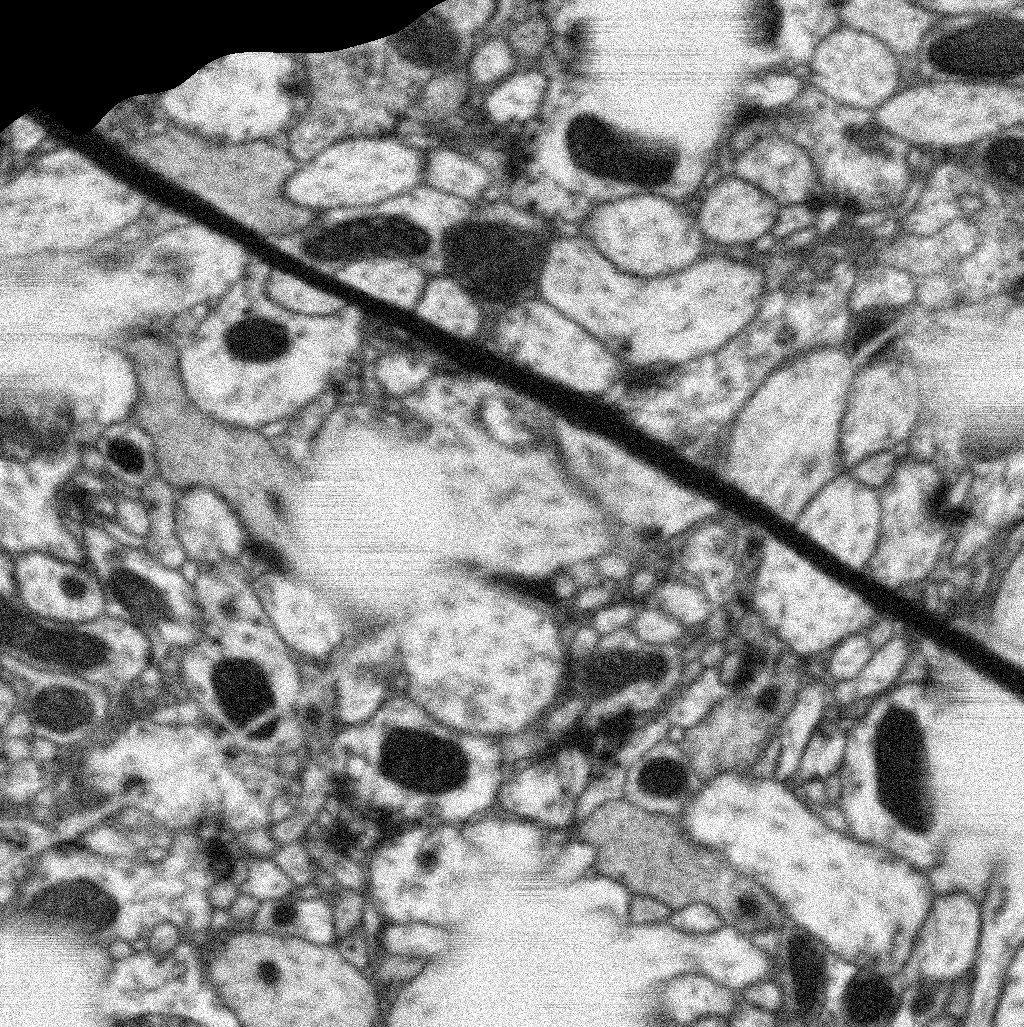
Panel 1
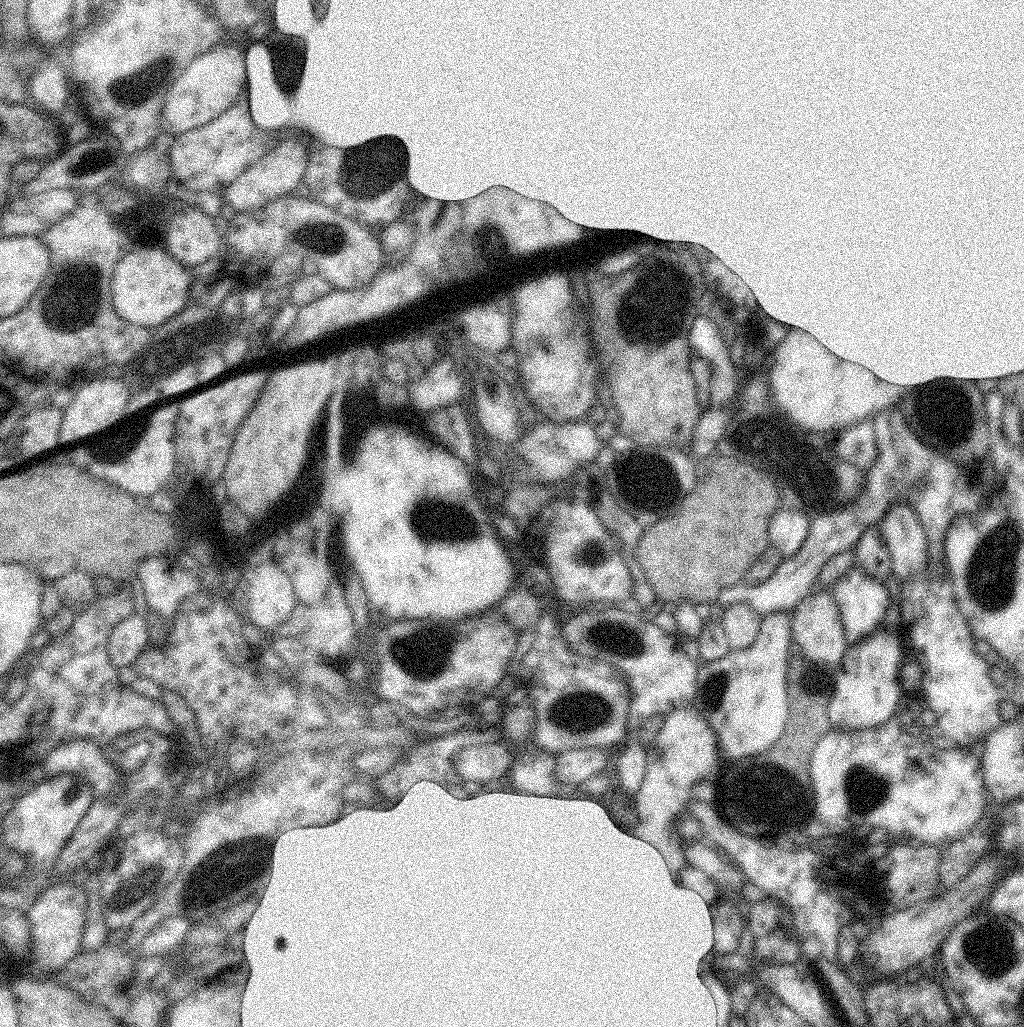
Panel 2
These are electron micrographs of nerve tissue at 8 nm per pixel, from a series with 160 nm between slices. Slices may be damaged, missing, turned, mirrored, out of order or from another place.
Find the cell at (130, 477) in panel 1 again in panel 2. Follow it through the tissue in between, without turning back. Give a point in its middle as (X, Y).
(75, 589)

